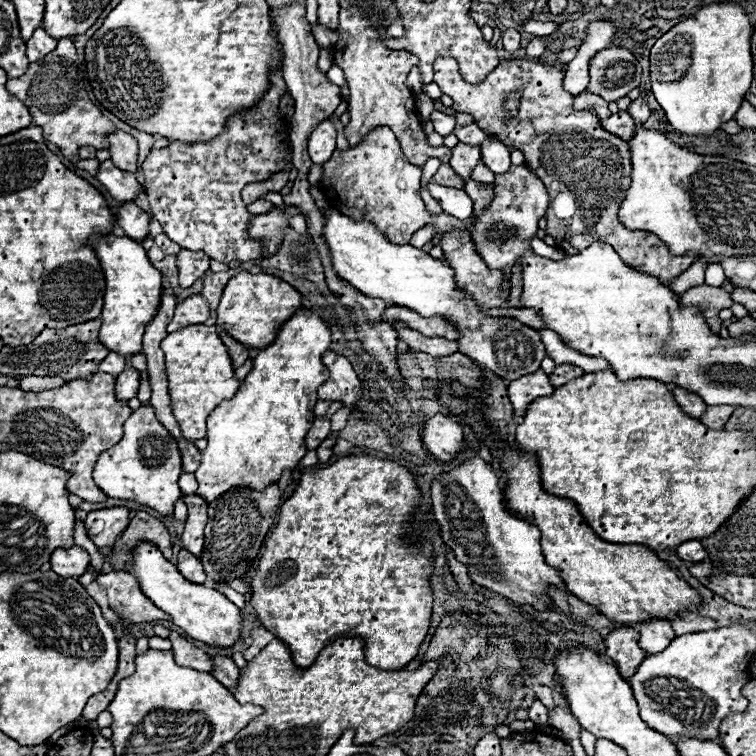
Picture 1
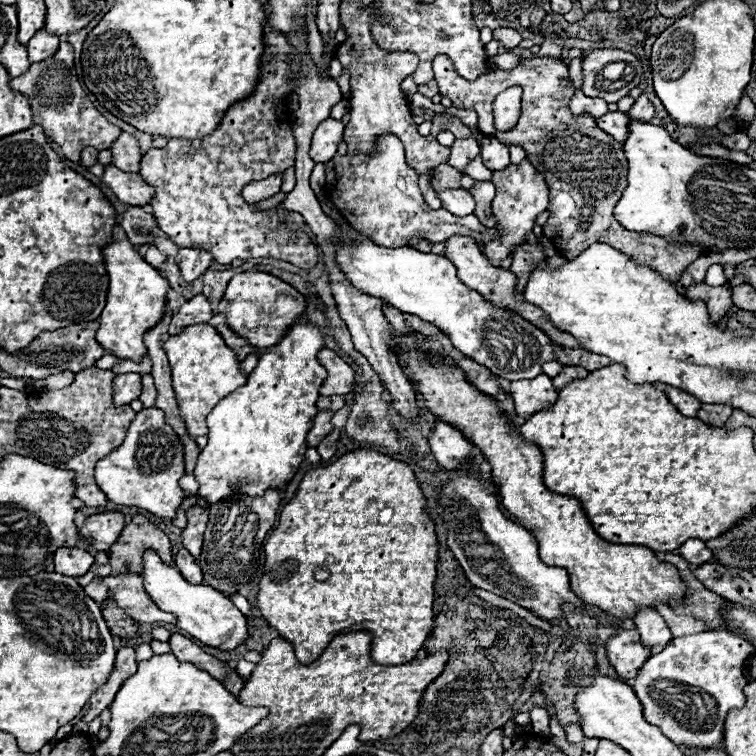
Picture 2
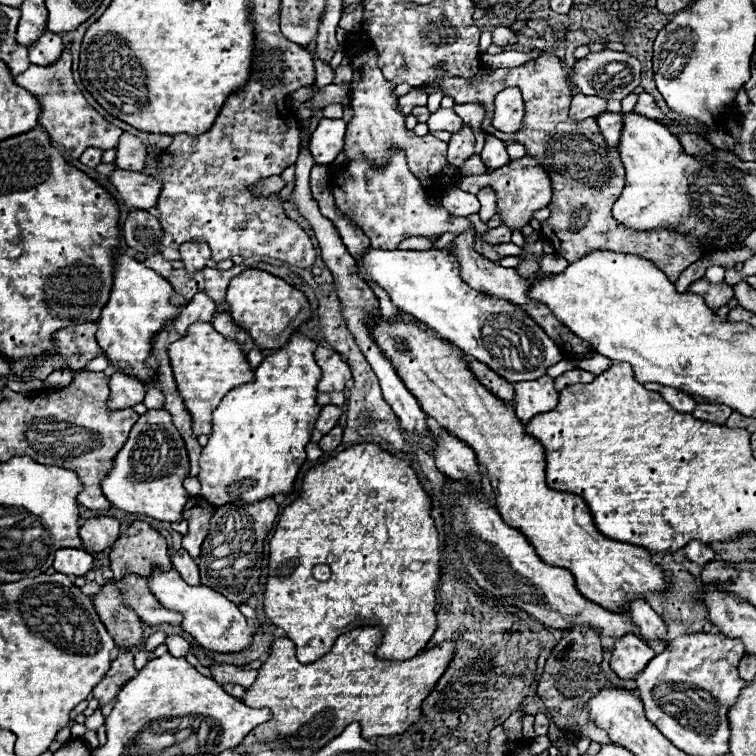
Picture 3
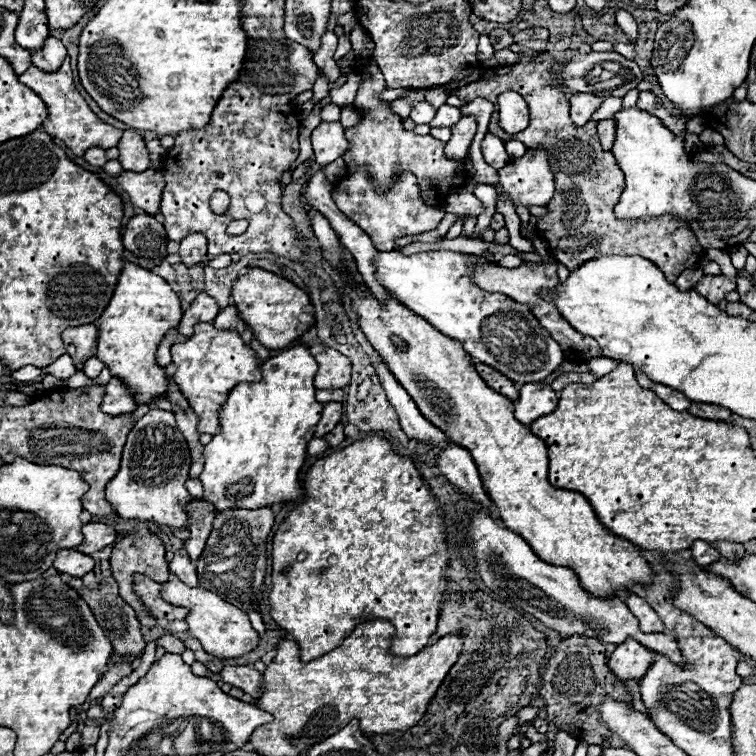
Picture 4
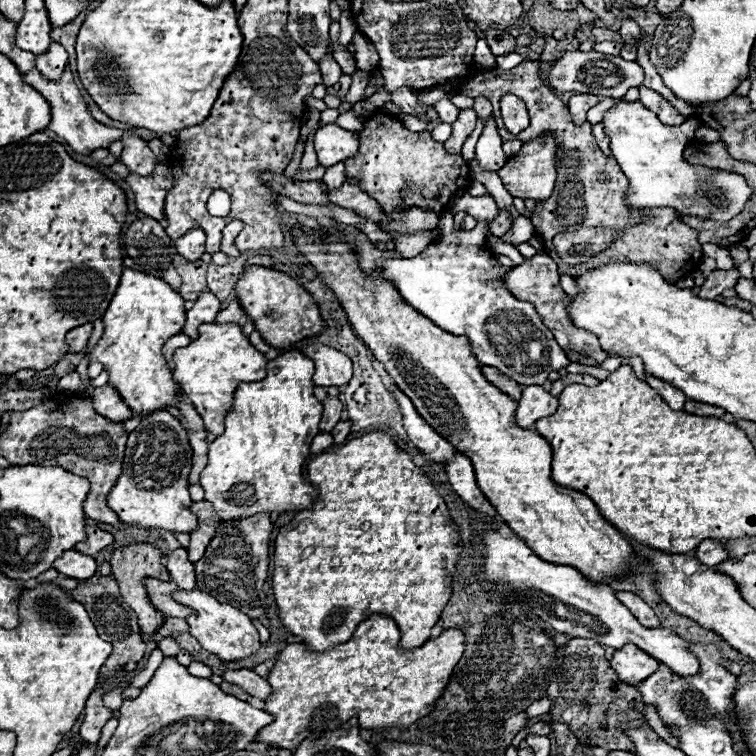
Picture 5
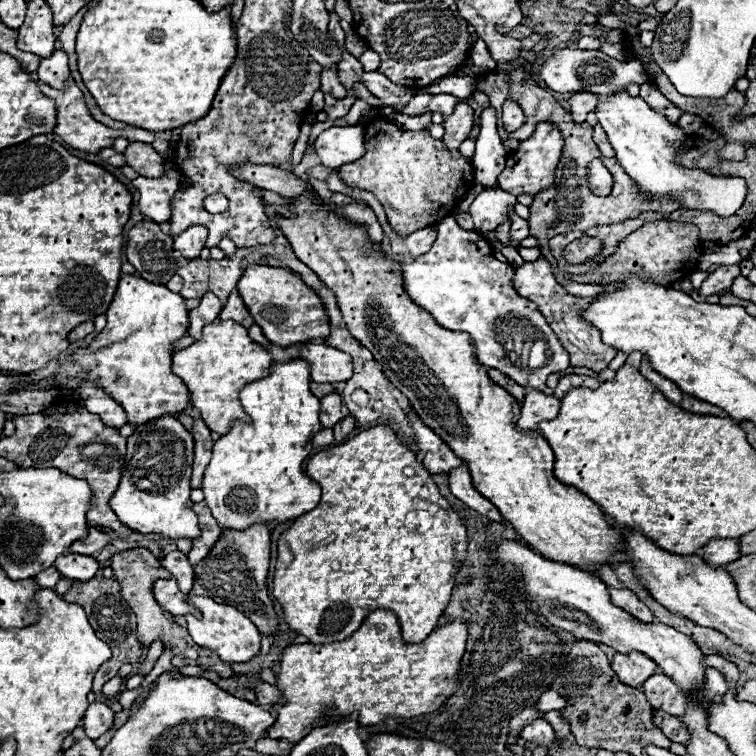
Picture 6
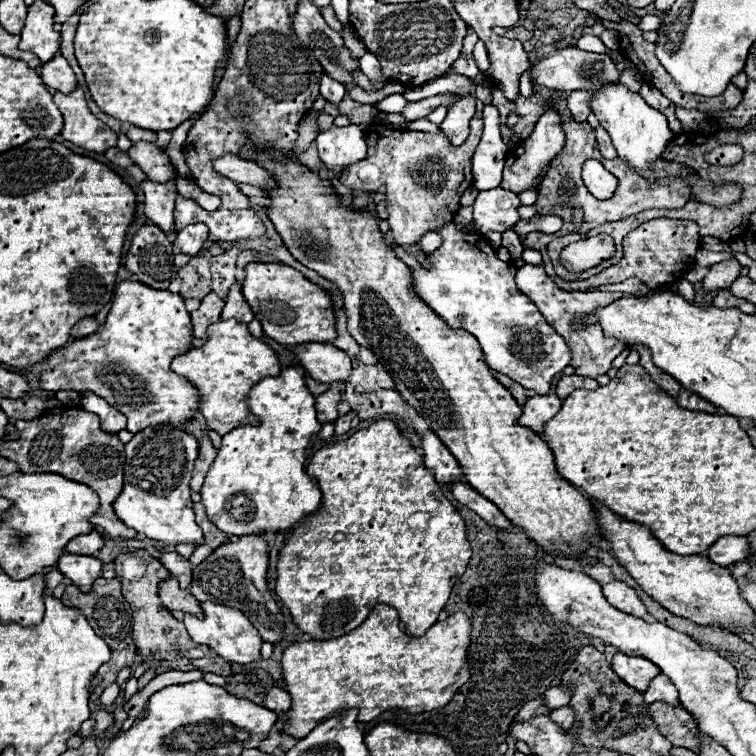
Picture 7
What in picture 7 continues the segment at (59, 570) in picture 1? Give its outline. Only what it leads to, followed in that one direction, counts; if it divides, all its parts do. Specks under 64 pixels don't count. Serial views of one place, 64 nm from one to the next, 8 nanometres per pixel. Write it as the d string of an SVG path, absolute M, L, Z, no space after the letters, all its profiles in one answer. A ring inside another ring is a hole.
M62 554L58 560L58 570L74 584L80 592L88 592L92 582L102 576L102 560L94 556L76 556L76 554Z

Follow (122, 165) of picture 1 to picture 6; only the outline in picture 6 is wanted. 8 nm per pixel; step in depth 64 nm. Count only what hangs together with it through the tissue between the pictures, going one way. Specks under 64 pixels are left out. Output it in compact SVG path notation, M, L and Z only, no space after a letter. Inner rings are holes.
M130 142L124 152L128 166L132 166L140 176L146 178L162 178L164 174L164 158L144 142Z

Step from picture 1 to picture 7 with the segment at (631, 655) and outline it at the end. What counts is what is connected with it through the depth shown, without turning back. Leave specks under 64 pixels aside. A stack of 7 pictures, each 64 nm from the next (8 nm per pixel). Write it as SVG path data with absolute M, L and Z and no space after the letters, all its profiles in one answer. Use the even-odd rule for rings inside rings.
M614 654L612 658L612 668L624 680L628 686L636 688L638 692L646 692L650 682L660 674L660 668L656 668L652 662L638 658L638 656L628 656L628 654Z

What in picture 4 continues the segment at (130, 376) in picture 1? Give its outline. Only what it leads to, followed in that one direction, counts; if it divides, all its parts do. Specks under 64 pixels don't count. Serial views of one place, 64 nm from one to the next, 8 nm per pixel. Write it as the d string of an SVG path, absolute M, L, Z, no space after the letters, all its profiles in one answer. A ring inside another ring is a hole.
M112 378L112 380L106 384L106 392L104 392L100 410L106 412L106 414L110 414L110 416L132 414L132 412L136 410L134 396L126 390L126 386L124 386L118 378Z

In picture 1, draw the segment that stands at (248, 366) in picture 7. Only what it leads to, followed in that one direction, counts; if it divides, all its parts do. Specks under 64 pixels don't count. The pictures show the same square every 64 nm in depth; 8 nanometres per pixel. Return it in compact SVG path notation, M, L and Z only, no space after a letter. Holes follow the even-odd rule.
M194 324L168 334L162 340L166 354L166 372L170 380L170 398L174 416L186 440L206 438L206 418L222 402L234 396L240 380L234 378L234 366L214 326Z

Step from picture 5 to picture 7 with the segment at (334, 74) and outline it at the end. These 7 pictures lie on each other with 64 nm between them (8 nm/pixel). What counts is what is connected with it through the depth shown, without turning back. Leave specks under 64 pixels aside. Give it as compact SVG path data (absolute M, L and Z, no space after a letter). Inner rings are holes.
M324 74L320 80L320 96L330 104L340 104L340 100L346 96L346 88Z

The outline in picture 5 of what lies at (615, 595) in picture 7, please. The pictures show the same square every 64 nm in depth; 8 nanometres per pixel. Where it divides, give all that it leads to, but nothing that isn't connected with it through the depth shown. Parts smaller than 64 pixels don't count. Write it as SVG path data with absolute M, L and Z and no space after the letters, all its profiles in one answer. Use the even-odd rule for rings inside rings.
M614 592L614 594L640 620L640 624L644 624L646 628L658 628L660 626L660 620L652 612L652 608L648 608L648 604L644 604L644 600L640 600L636 594L632 594L632 592Z

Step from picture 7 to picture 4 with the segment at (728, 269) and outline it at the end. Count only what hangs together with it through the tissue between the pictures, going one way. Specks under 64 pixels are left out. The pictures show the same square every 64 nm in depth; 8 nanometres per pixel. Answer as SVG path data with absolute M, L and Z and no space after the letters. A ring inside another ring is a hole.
M724 274L718 276L704 276L694 290L698 294L702 294L704 298L708 298L712 304L718 304L728 292L732 292L736 288L736 280L734 278L726 278Z

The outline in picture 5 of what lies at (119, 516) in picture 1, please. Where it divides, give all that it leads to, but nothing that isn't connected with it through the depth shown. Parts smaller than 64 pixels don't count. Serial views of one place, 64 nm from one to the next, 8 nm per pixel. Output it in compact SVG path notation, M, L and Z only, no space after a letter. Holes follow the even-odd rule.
M86 526L86 540L82 544L76 544L74 550L82 552L82 554L96 554L112 542L114 542L114 538L110 532L104 532L98 526Z

